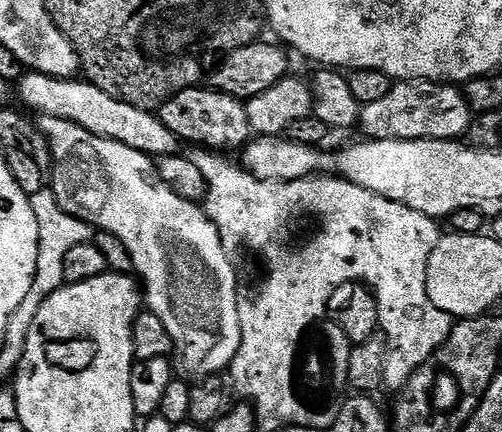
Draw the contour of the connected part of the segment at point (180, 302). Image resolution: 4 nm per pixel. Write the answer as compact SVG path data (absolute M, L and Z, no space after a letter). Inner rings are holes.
M45 115L39 124L52 150L50 190L57 205L67 215L118 237L118 241L126 245L132 255L132 271L142 284L147 310L162 317L172 338L175 354L180 354L180 363L186 370L193 371L196 377L216 377L227 372L242 345L245 325L242 315L240 319L240 279L236 276L236 267L228 256L229 248L220 236L220 230L203 206L178 197L174 189L167 187L157 174L158 167L153 156L132 149L122 141L90 133L69 119Z

